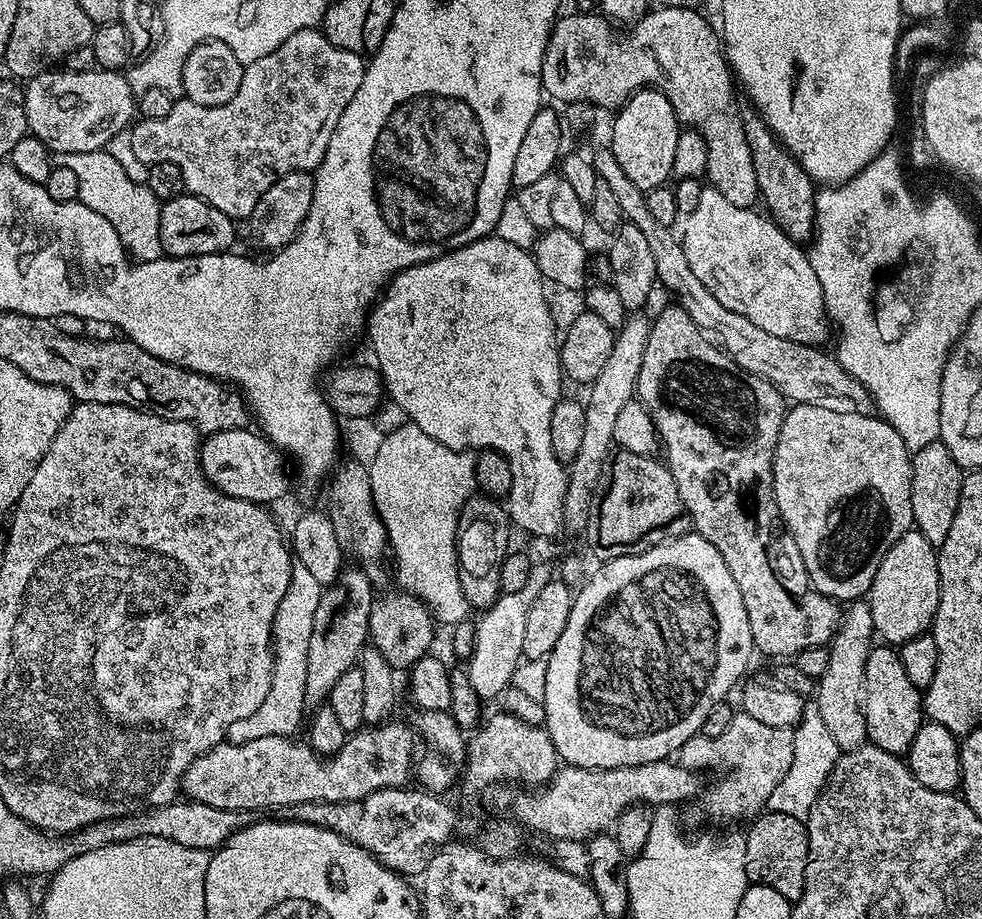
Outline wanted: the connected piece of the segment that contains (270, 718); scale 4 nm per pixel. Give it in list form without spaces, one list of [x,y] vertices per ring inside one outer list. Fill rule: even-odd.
[[[299,562],[292,565],[290,586],[278,606],[278,614],[272,627],[272,681],[270,692],[266,694],[266,702],[254,710],[247,718],[238,718],[234,726],[230,726],[226,740],[229,744],[254,742],[254,738],[270,738],[271,736],[291,737],[296,723],[306,716],[304,706],[304,687],[306,686],[306,654],[310,642],[310,630],[314,622],[314,612],[318,610],[322,587],[317,579]]]

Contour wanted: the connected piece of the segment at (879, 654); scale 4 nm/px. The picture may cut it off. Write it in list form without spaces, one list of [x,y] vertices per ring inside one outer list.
[[[874,646],[866,658],[866,734],[867,743],[878,746],[890,754],[903,757],[914,742],[921,724],[925,723],[924,701],[921,689],[910,682],[906,669],[902,667],[899,651],[892,646]]]

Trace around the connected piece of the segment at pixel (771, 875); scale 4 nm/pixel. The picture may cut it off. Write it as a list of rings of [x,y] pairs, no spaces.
[[[765,810],[748,826],[748,833],[743,839],[746,842],[746,874],[749,881],[770,886],[770,890],[778,890],[778,894],[787,900],[800,900],[806,886],[807,823],[790,814]]]

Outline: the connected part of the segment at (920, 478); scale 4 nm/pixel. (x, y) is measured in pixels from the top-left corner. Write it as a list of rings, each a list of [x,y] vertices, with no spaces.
[[[940,439],[912,452],[912,523],[915,531],[920,532],[922,538],[926,538],[926,542],[937,546],[946,542],[946,534],[950,534],[950,525],[958,510],[958,498],[964,477],[965,473],[958,466],[958,462],[954,462],[950,450],[946,450]]]

